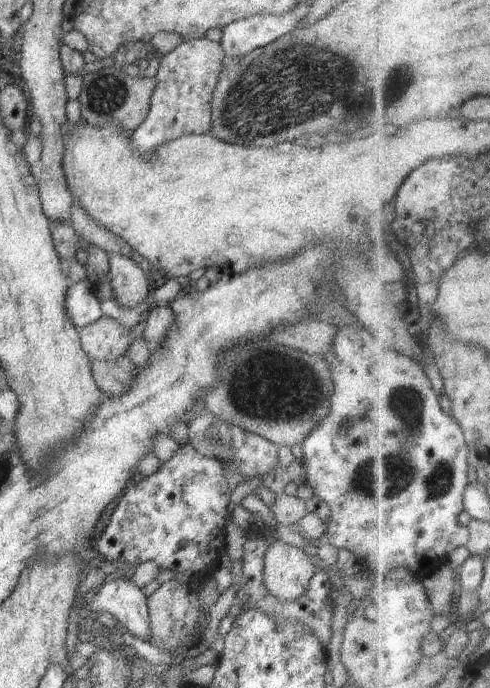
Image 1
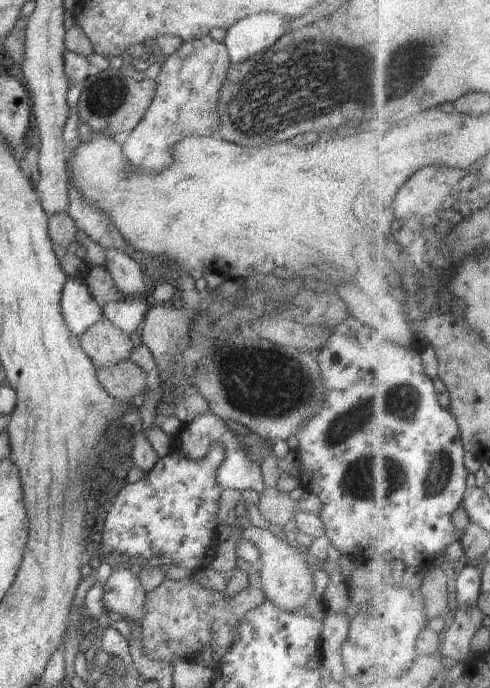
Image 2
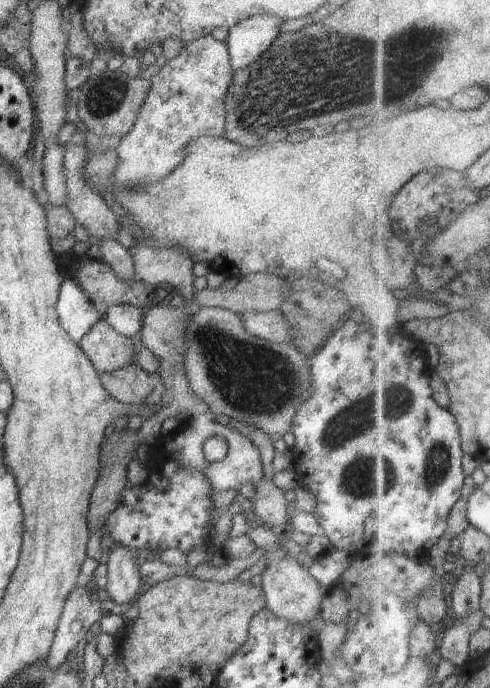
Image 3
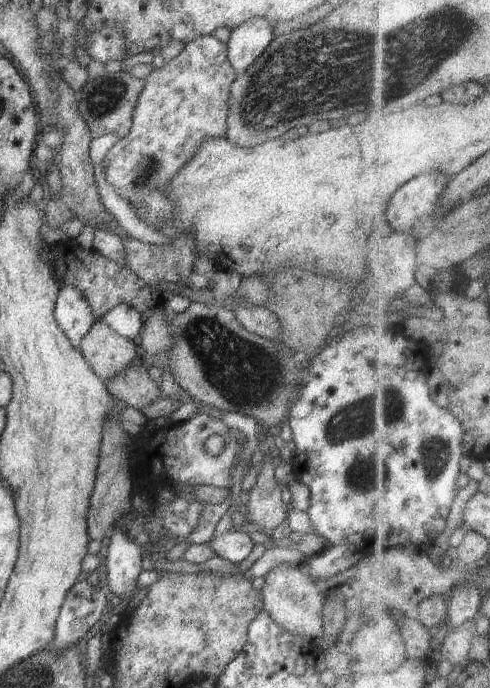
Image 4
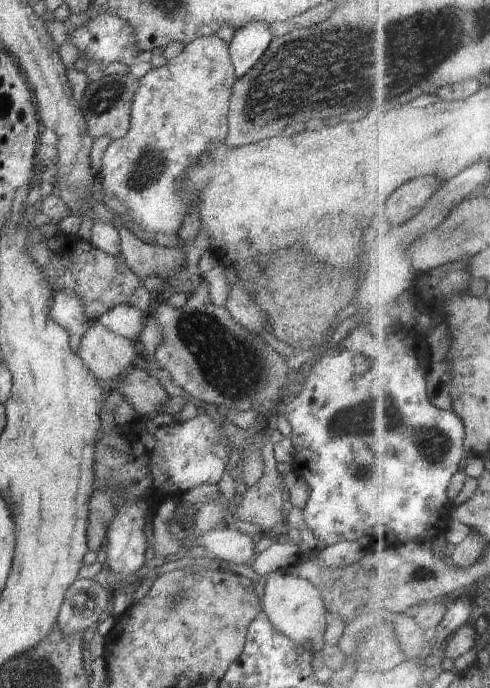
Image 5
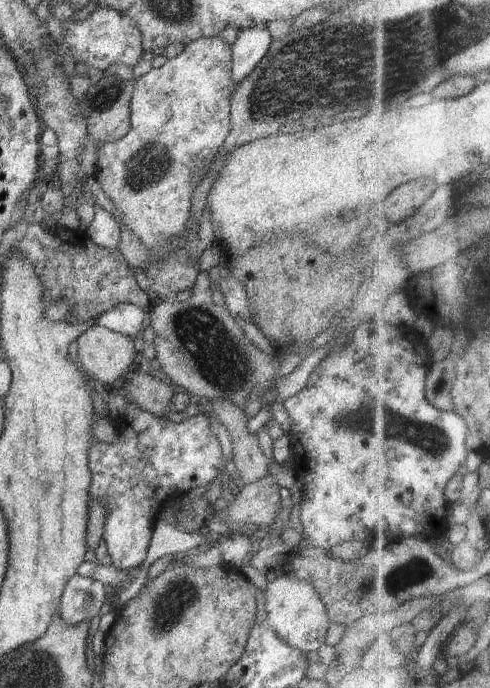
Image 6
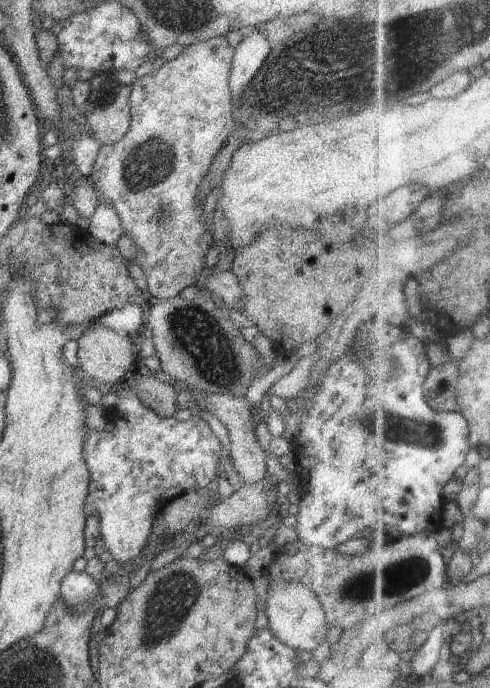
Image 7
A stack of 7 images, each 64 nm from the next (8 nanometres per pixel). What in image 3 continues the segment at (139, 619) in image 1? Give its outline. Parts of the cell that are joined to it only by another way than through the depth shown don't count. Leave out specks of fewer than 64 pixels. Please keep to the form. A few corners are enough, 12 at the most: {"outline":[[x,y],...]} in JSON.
{"outline":[[114,544],[105,590],[120,612],[143,591],[135,554]]}

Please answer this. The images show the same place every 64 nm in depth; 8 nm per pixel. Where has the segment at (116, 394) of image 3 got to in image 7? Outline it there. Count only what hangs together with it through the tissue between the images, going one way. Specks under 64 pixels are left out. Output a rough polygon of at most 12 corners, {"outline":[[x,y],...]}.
{"outline":[[126,374],[136,396],[161,417],[176,414],[178,388]]}

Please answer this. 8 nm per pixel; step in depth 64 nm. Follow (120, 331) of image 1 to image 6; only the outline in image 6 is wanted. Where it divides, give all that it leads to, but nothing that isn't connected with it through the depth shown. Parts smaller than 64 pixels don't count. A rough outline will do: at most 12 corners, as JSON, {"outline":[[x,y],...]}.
{"outline":[[95,322],[77,338],[79,364],[98,386],[118,386],[137,340]]}

